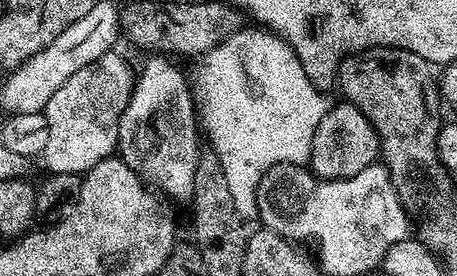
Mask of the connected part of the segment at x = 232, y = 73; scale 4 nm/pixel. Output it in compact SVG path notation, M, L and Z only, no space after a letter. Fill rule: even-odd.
M246 27L241 31L234 33L224 43L220 43L216 47L212 47L207 53L197 58L194 69L194 77L192 73L192 98L196 106L196 117L200 122L201 132L210 140L209 148L216 155L216 159L220 159L220 167L223 168L224 175L228 181L228 191L232 191L232 199L234 206L238 208L239 214L243 218L257 218L258 208L256 207L256 187L260 183L260 179L274 165L300 165L305 166L310 160L310 152L312 151L312 139L316 135L316 127L320 127L320 119L324 119L324 115L329 111L331 102L326 101L327 94L321 89L317 89L314 83L308 79L306 67L300 63L300 59L294 54L294 49L287 41L277 37L261 27Z

